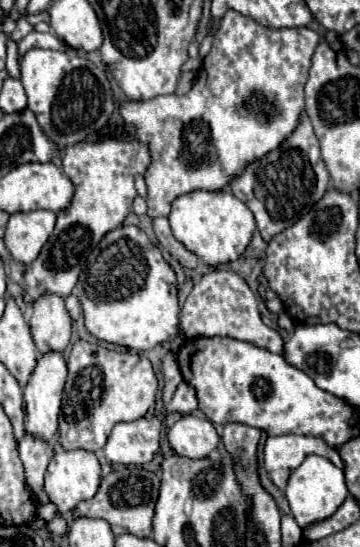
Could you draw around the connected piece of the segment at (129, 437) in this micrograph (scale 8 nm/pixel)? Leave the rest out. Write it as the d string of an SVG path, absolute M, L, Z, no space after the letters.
M141 418L135 422L115 424L107 444L105 456L109 462L119 462L125 466L143 466L153 460L159 450L161 420Z

